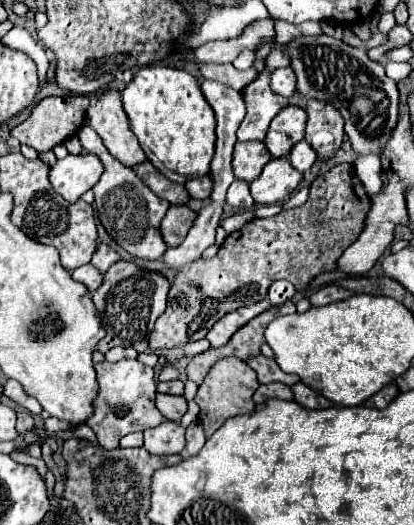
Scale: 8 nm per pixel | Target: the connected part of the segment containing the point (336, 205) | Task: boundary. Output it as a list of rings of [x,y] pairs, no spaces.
[[[336,164],[326,174],[320,174],[310,186],[306,204],[284,210],[272,218],[248,222],[242,230],[226,236],[214,258],[200,258],[176,274],[168,292],[168,308],[156,320],[148,338],[150,348],[174,348],[202,340],[224,314],[264,300],[274,280],[284,278],[292,282],[298,292],[306,292],[318,274],[336,270],[342,252],[364,230],[368,210],[370,196],[352,164]]]

